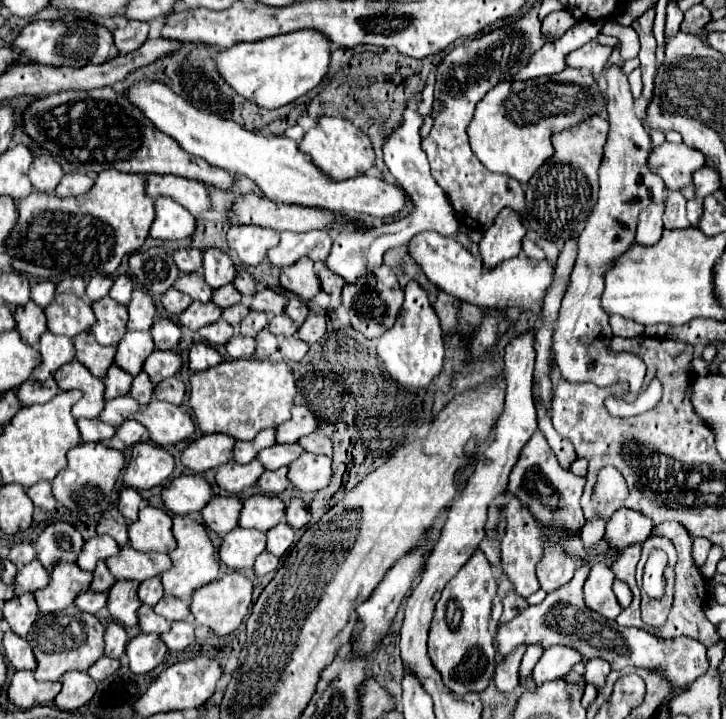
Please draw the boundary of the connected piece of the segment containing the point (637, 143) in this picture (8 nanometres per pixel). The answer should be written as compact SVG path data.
M618 66L606 68L604 76L606 76L606 82L608 82L610 134L608 134L608 140L606 140L606 146L604 146L604 160L602 160L602 166L600 166L600 196L598 196L598 202L592 210L592 216L588 218L584 230L580 232L578 260L576 260L574 272L570 276L570 286L566 290L566 296L562 300L552 350L554 350L554 362L560 370L560 376L568 382L574 382L574 384L592 382L592 384L598 384L598 386L610 386L612 382L618 382L618 384L628 384L630 392L638 392L642 388L642 382L644 382L646 366L636 354L614 352L610 348L612 328L608 324L608 316L600 308L600 292L604 290L604 278L600 278L600 272L604 272L604 264L612 264L612 256L620 256L620 252L626 252L630 248L630 244L634 242L634 236L636 236L638 214L648 204L664 202L666 188L664 188L664 182L660 180L660 176L656 176L654 172L648 172L646 158L648 158L648 152L652 152L652 142L650 142L650 136L648 136L646 128L642 126L642 120L634 112L634 106L632 106L634 100L632 100L632 94L630 94L628 78L622 74L622 68L618 68Z

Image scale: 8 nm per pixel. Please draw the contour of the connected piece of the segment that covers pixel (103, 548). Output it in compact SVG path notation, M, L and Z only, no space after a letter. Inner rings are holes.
M94 536L92 540L86 540L84 552L78 556L78 566L82 570L94 570L98 560L106 560L110 556L116 556L120 552L120 546L112 536Z

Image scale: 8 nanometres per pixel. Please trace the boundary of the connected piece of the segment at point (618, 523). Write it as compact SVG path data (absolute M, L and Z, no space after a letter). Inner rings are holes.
M620 508L606 526L604 536L608 540L608 550L620 552L624 546L628 548L632 544L638 544L644 538L648 538L650 530L652 530L650 518L628 508Z

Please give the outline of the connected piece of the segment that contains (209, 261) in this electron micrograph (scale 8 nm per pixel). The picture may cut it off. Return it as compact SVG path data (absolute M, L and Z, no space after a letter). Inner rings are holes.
M210 248L204 254L204 278L212 288L220 288L226 284L232 284L238 270L228 254L222 250Z

